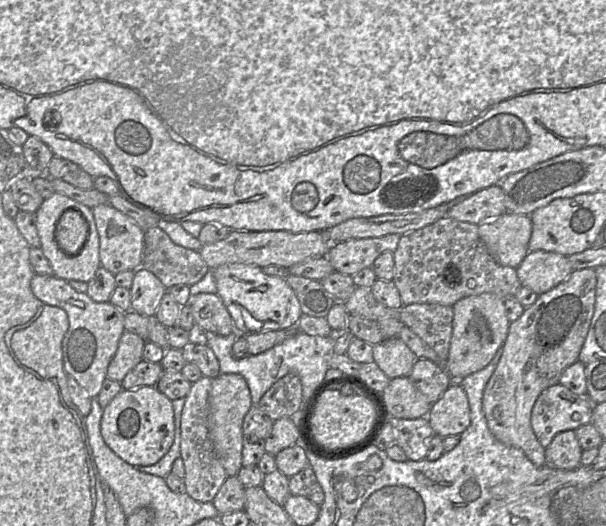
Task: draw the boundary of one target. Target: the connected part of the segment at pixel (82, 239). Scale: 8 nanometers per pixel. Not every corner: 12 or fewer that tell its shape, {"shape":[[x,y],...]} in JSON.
{"shape":[[68,209],[56,236],[63,252],[77,255],[89,238],[88,221]]}

